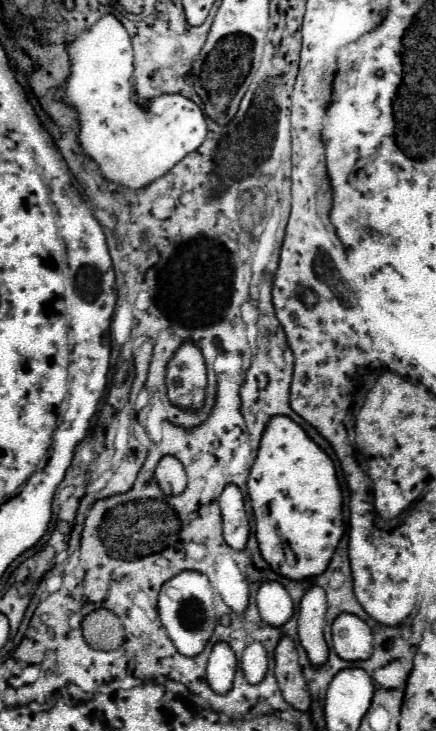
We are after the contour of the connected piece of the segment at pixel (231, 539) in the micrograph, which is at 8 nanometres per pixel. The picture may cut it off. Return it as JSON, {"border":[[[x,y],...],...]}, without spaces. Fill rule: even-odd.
{"border":[[[228,484],[224,488],[224,492],[220,494],[220,510],[224,522],[224,540],[234,550],[242,550],[248,540],[248,518],[238,486]]]}

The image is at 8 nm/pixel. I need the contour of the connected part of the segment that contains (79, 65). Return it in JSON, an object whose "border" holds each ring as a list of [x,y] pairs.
{"border":[[[114,14],[102,16],[90,28],[66,44],[70,76],[64,102],[78,112],[78,144],[90,156],[108,182],[130,190],[142,190],[174,168],[188,152],[194,152],[206,136],[206,116],[198,104],[180,94],[160,94],[146,107],[132,102],[132,43]]]}

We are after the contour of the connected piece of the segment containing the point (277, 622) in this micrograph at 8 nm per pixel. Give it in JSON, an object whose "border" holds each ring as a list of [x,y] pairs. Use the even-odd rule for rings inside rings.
{"border":[[[262,582],[256,594],[256,602],[262,620],[270,626],[282,626],[294,612],[292,598],[280,582]]]}

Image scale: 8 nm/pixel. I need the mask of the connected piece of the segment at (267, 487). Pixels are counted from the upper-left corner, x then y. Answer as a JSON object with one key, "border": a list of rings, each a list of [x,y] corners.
{"border":[[[272,416],[272,420],[266,424],[256,462],[248,476],[248,496],[254,510],[260,552],[272,570],[290,580],[304,580],[322,574],[344,534],[342,492],[330,456],[318,444],[314,444],[304,428],[292,418]]]}

